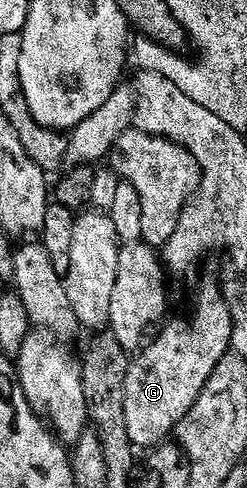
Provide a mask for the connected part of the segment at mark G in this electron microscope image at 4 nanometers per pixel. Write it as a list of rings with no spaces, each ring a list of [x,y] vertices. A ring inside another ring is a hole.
[[[207,280],[200,286],[192,320],[169,320],[158,329],[155,340],[148,339],[127,365],[125,434],[129,434],[132,445],[139,450],[150,450],[174,433],[177,422],[193,406],[201,386],[213,374],[213,366],[229,351],[231,315],[216,281],[214,284]]]

